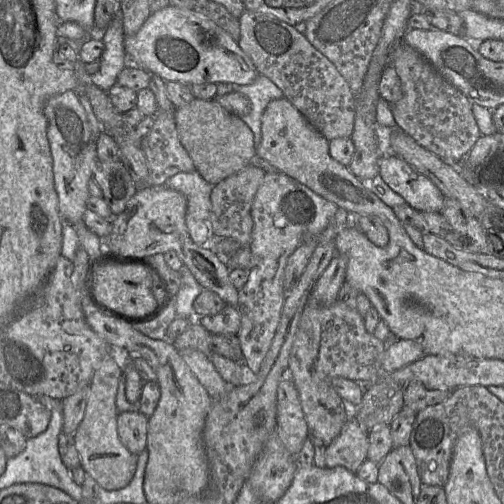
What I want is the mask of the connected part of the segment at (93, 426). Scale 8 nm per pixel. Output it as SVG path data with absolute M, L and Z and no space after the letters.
M110 356L101 362L90 383L83 420L73 434L80 457L80 467L107 491L115 491L127 486L135 474L137 465L137 456L123 445L117 431L119 411L116 406L116 394L121 376L120 362L117 363Z

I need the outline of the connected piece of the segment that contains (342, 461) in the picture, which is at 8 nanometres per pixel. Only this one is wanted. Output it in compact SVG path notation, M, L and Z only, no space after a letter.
M350 407L350 417L340 434L325 449L326 467L341 466L356 473L368 459L368 433L355 417L355 410Z

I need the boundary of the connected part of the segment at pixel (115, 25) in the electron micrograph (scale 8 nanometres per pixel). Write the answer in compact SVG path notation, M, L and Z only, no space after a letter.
M120 11L103 31L102 40L104 49L99 59L100 68L91 76L91 83L108 92L116 84L120 72L127 66L127 55L124 49L125 34Z

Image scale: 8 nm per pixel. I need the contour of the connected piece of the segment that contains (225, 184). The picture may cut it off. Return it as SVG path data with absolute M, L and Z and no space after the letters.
M249 165L214 185L211 192L210 221L214 238L233 238L239 243L238 250L226 264L229 269L250 270L256 265L256 258L253 257L251 252L251 234L254 225L251 210L255 194L265 175L264 170Z

